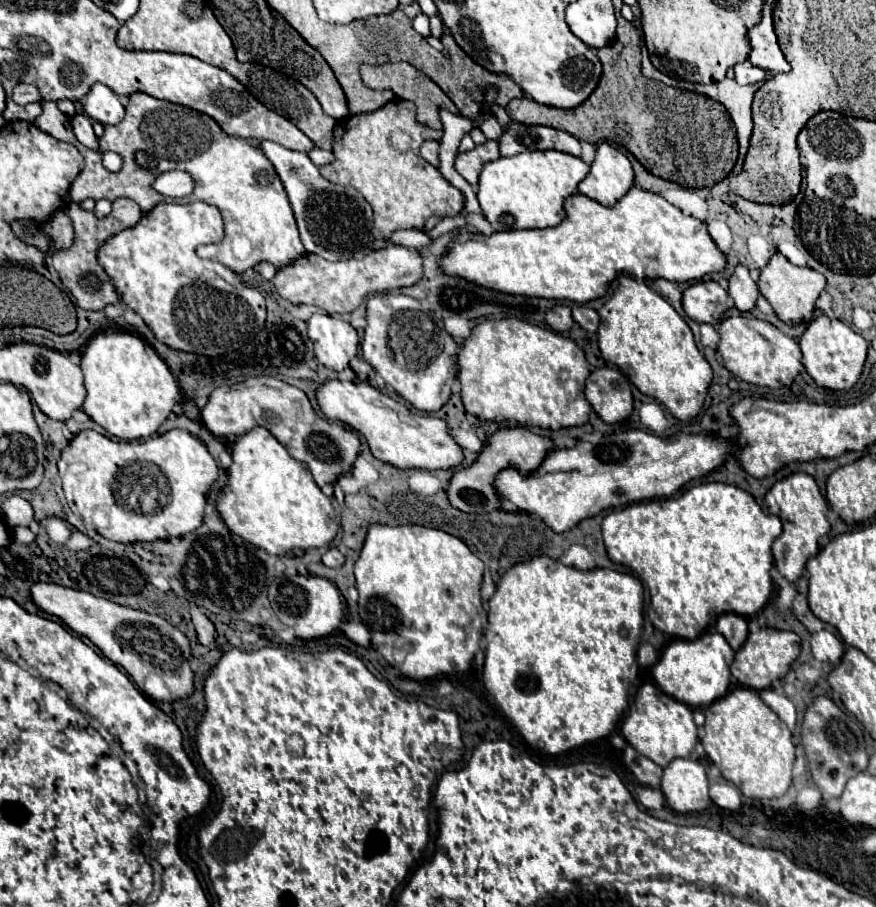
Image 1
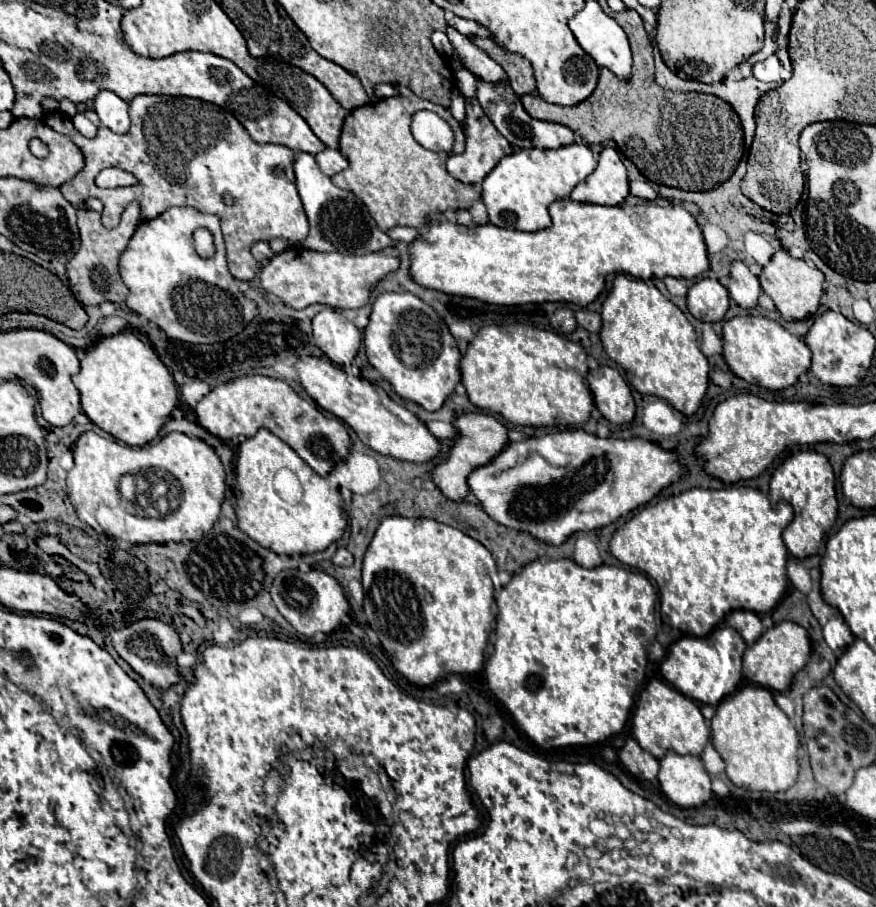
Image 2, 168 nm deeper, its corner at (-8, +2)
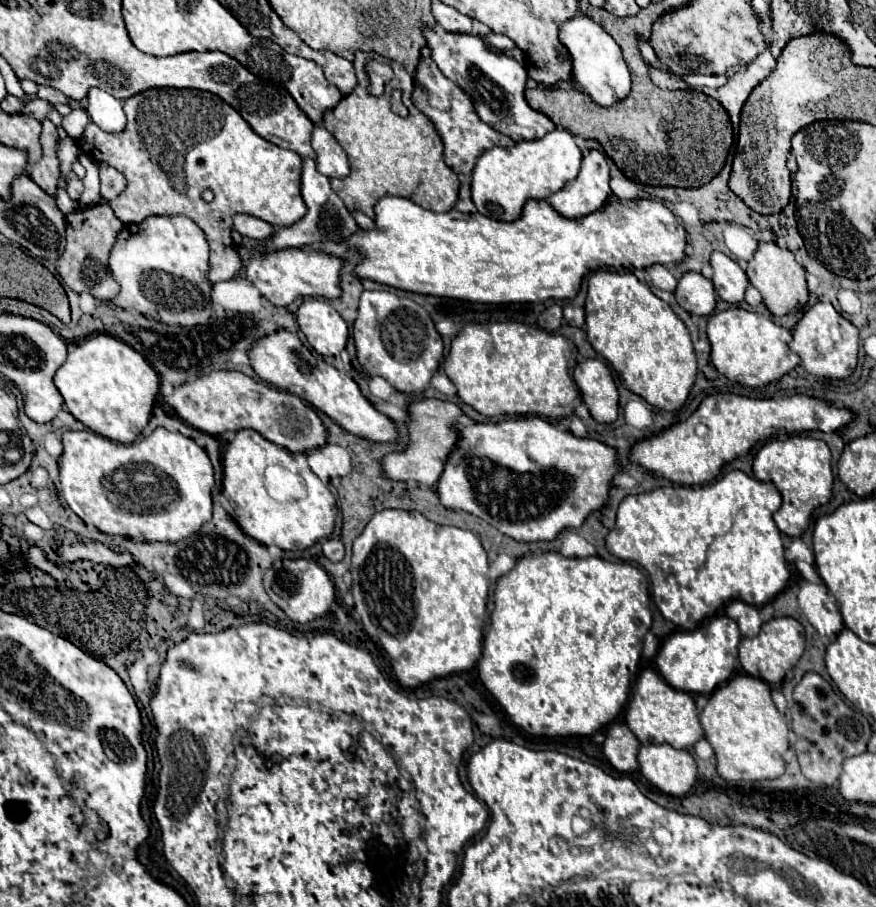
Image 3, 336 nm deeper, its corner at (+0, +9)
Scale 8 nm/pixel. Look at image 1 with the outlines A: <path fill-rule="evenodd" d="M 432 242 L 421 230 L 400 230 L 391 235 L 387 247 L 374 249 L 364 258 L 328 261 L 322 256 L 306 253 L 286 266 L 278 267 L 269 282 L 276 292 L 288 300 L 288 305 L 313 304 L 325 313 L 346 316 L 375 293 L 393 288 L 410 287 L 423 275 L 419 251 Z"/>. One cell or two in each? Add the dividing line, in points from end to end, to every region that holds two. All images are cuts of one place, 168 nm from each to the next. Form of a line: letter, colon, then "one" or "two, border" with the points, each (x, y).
A: two, border (388, 243), (415, 248), (418, 251)

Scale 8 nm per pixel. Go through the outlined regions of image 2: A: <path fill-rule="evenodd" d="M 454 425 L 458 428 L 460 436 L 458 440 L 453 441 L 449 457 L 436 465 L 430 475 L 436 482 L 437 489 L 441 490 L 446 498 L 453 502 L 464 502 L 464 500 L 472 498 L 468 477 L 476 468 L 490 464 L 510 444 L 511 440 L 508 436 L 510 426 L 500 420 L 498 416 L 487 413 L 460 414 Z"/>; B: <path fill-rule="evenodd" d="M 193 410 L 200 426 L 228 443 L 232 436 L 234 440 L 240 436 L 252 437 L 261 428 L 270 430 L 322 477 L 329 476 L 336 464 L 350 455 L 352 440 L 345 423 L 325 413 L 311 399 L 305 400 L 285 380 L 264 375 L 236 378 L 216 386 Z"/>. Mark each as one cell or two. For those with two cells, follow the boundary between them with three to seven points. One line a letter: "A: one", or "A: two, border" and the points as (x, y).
A: one
B: one

